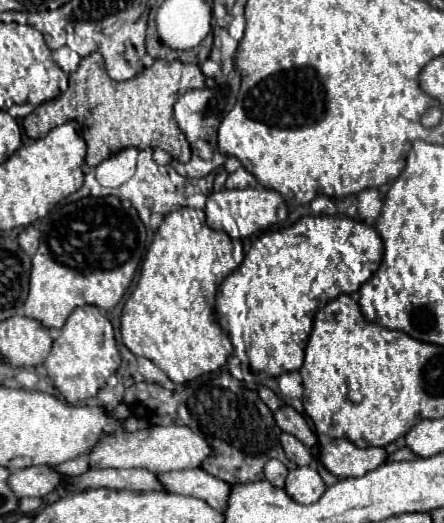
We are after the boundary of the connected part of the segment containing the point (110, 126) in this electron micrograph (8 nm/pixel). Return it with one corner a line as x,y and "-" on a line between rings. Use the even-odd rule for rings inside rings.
91,53
81,59
79,69
71,73
69,89
53,101
41,103
31,115
25,117
25,133
33,139
45,137
53,127
65,121
77,121
83,127
87,141
87,165
99,165
107,157
121,149
163,149
173,159
187,163
191,159
191,149
173,119
173,105
189,89
203,89
205,77
199,65
187,65
181,61
157,59
151,67
143,69
137,77
117,83
107,77
101,53

